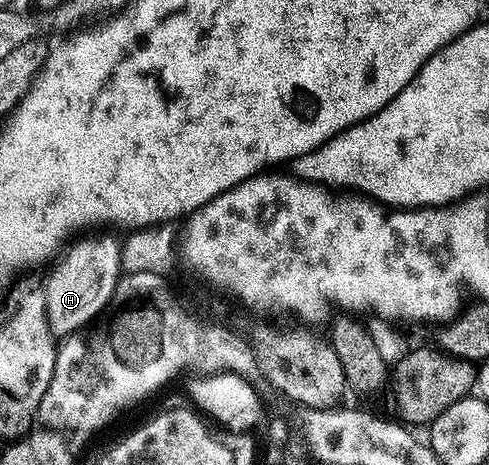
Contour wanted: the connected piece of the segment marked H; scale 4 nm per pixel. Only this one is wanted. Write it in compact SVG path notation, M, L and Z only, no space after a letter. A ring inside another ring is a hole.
M90 236L76 241L64 254L62 252L59 255L55 261L57 264L43 287L48 326L56 338L65 338L81 331L93 323L108 307L122 275L120 245L121 241L115 240L112 236Z

